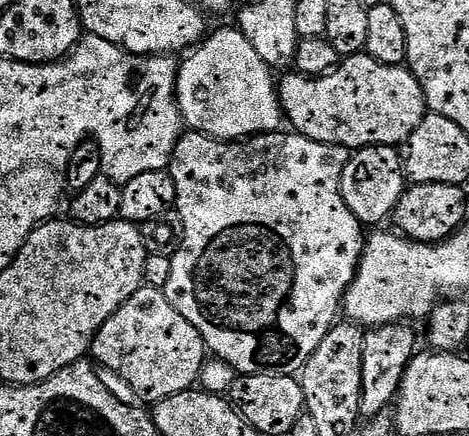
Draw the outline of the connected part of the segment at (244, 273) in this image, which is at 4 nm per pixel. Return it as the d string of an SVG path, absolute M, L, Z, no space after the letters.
M190 130L184 131L180 136L175 153L171 155L169 171L175 183L174 211L179 212L177 220L181 225L181 243L174 249L175 257L171 260L171 273L167 276L165 291L172 306L201 334L201 338L207 344L208 353L225 361L236 373L244 376L270 372L302 373L313 350L317 350L327 331L336 323L335 312L337 316L343 293L347 291L351 279L355 276L355 269L359 267L359 257L363 255L365 243L364 225L351 213L349 206L345 206L343 196L339 192L341 174L347 165L348 155L348 149L339 144L317 142L294 130L261 132L258 136L246 140L232 141L214 140L211 136Z

